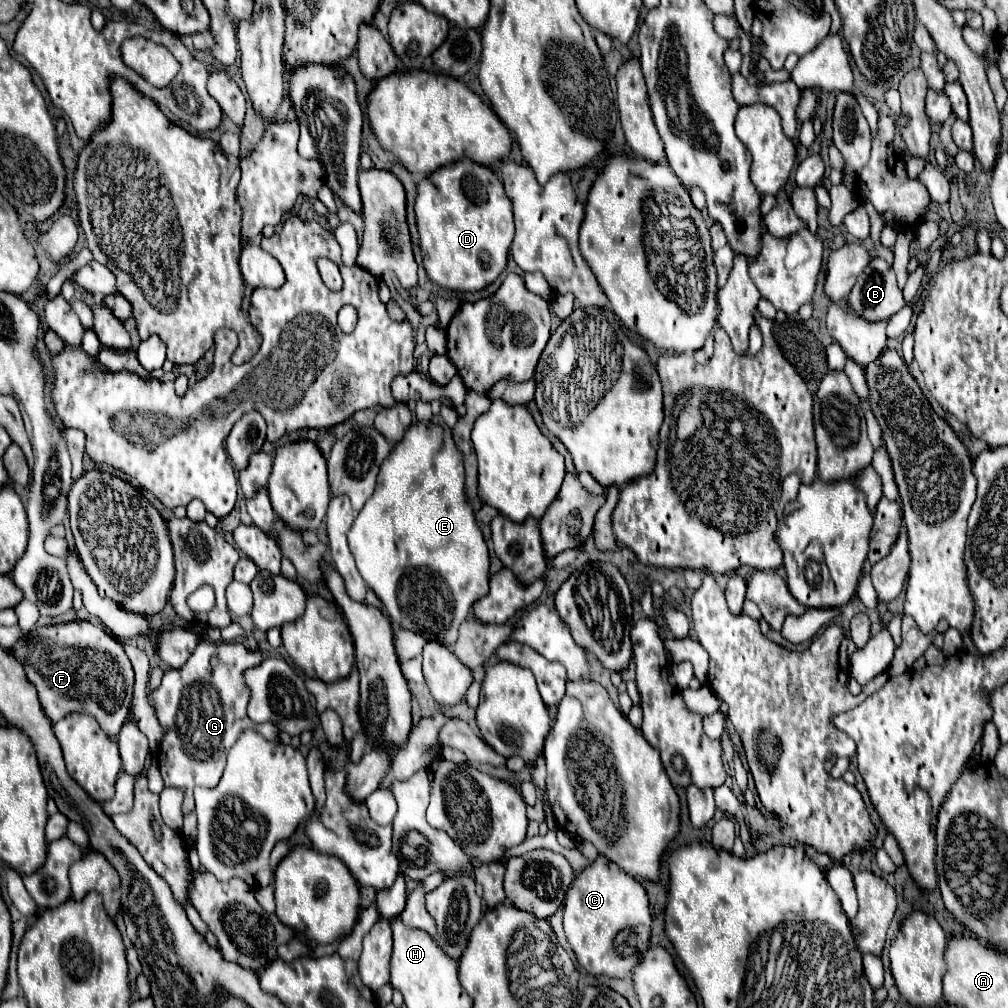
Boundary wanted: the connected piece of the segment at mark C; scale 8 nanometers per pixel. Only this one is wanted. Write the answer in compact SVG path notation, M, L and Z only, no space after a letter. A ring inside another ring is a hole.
M601 856L573 880L563 910L567 942L577 962L593 976L625 978L649 948L651 910L645 888L617 864L601 860Z

